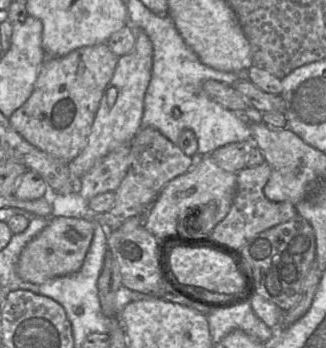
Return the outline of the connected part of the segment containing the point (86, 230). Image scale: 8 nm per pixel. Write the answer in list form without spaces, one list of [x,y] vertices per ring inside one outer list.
[[[49,218],[48,225],[21,252],[17,265],[19,277],[26,282],[43,284],[50,279],[79,271],[91,245],[94,229],[91,218]]]

